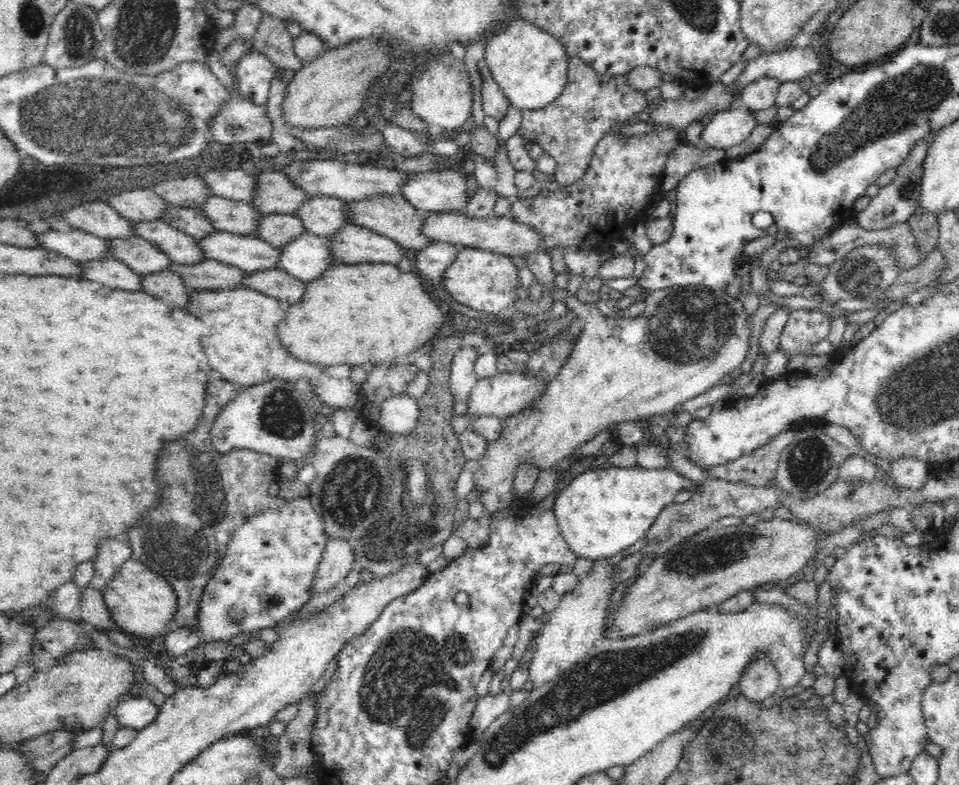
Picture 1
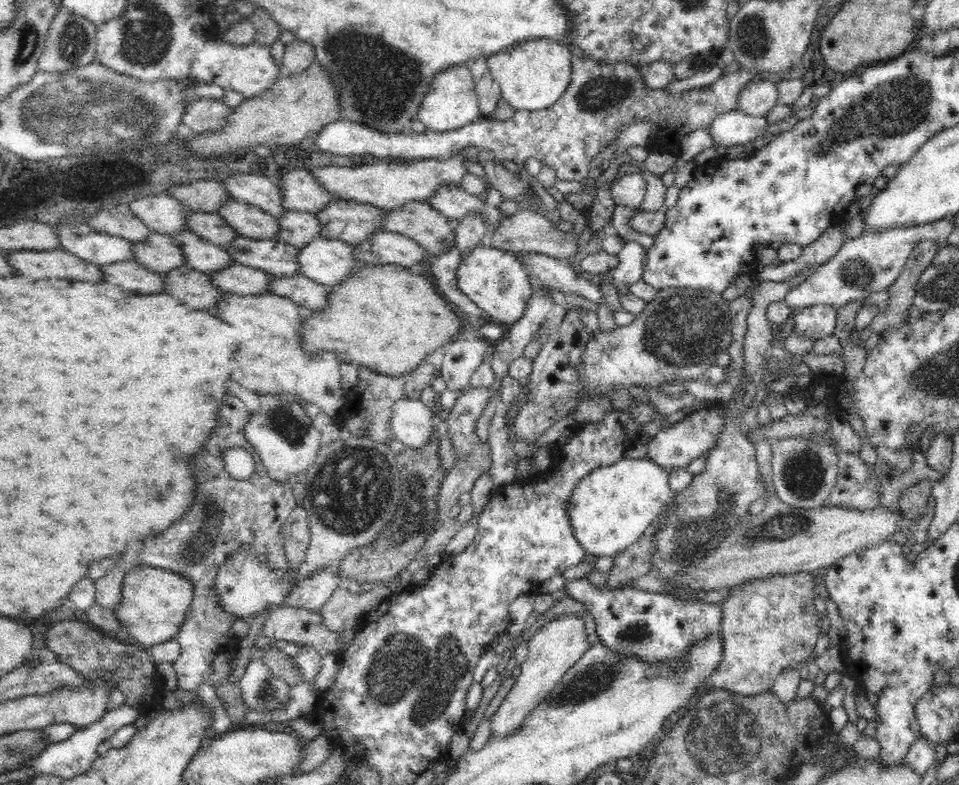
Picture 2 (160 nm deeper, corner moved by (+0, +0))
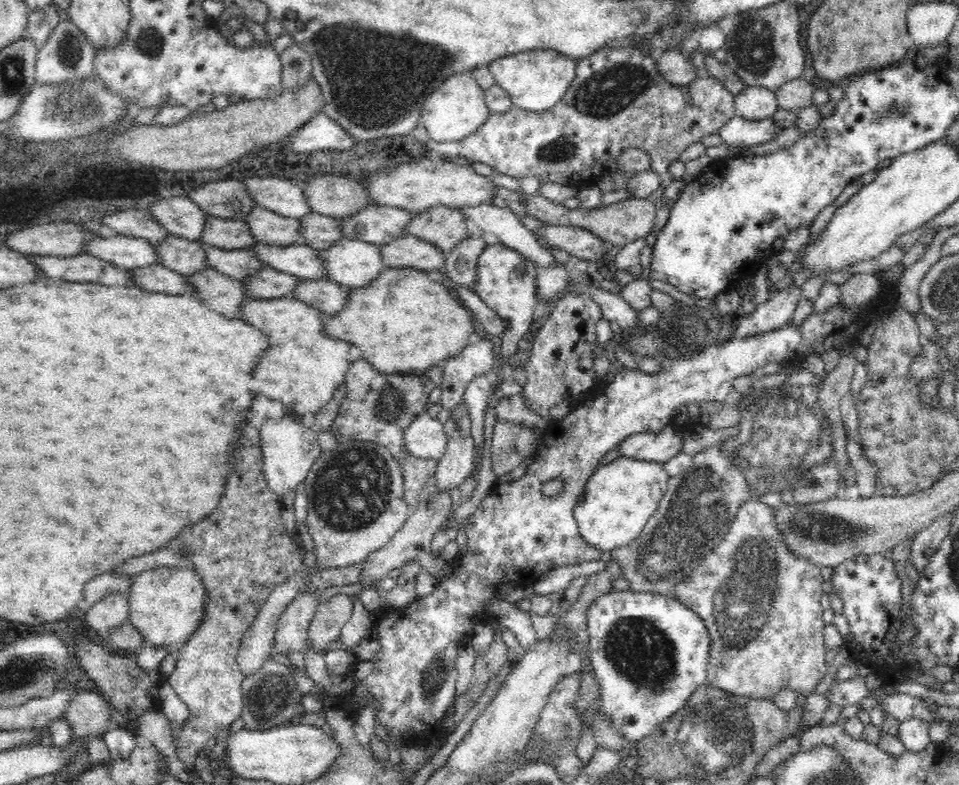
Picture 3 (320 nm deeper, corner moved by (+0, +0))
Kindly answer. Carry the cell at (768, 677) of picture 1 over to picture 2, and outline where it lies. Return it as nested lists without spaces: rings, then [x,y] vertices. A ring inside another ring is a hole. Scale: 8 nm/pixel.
[[[795,572],[790,574],[780,574],[770,575],[764,577],[763,579],[752,579],[749,581],[744,581],[741,585],[734,585],[729,588],[729,594],[725,600],[718,603],[720,611],[722,611],[722,626],[719,630],[720,637],[722,637],[722,662],[718,665],[718,668],[712,672],[710,676],[709,684],[710,687],[715,687],[716,689],[723,689],[726,691],[734,692],[738,695],[752,696],[762,693],[769,693],[773,689],[776,678],[787,669],[796,669],[800,671],[800,664],[805,661],[810,661],[811,665],[815,664],[814,648],[818,638],[821,636],[821,614],[814,606],[814,588],[816,588],[816,582],[814,581],[814,575],[816,572]]]

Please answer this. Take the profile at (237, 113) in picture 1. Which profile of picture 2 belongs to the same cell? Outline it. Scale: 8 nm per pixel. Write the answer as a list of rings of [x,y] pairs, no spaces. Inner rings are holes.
[[[199,99],[192,101],[185,109],[181,122],[194,129],[198,134],[204,132],[218,132],[226,126],[227,116],[236,107],[229,107],[223,99]]]

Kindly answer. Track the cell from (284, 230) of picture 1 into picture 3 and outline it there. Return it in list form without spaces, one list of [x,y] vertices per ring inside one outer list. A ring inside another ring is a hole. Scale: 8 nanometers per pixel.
[[[317,213],[300,219],[300,233],[302,242],[317,251],[326,250],[338,240],[345,238],[344,231],[340,229],[339,219]]]

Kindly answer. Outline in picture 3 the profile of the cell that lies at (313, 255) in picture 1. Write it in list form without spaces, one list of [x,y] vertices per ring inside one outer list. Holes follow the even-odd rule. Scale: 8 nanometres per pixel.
[[[345,237],[318,255],[324,259],[327,279],[349,289],[367,286],[386,270],[380,245],[368,241]]]

